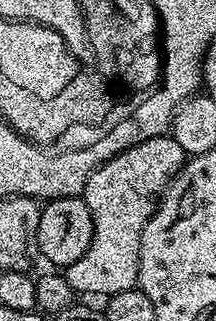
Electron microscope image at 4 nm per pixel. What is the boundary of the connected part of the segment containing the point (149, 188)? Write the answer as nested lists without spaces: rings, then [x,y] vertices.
[[[164,135],[150,137],[113,155],[113,159],[91,172],[81,196],[91,212],[95,234],[85,255],[65,269],[66,279],[76,294],[119,292],[119,252],[127,248],[138,250],[145,223],[149,223],[160,197],[184,164],[180,145],[170,135]]]

